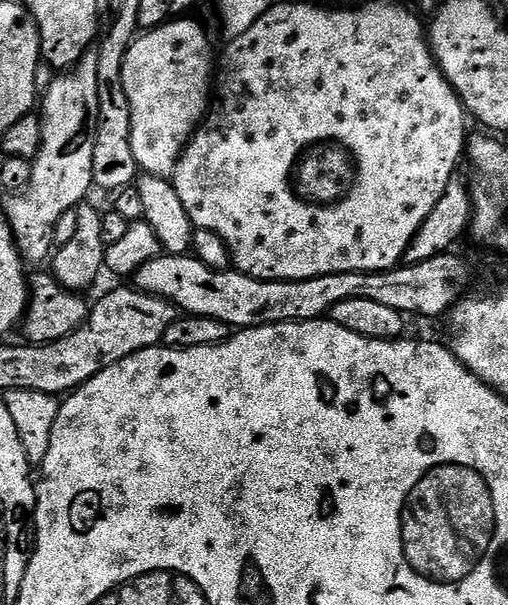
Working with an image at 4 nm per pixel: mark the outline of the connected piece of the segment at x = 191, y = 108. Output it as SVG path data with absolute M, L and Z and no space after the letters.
M182 16L177 20L167 20L163 26L145 31L135 38L124 59L124 88L128 92L128 104L132 112L132 156L136 156L139 171L151 174L154 178L169 179L173 175L178 161L182 159L182 151L194 137L212 102L210 38L188 19Z

